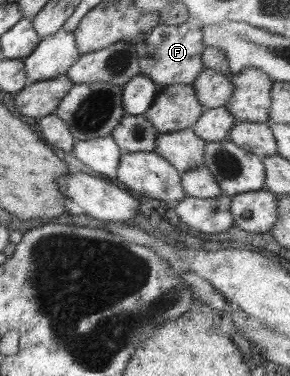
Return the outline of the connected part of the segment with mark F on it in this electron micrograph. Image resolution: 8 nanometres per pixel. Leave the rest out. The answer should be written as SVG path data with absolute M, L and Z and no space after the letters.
M186 20L176 26L164 24L153 26L142 42L134 44L134 49L139 62L139 74L147 76L160 87L170 84L191 85L205 67L201 61L201 52L205 49L203 30L195 21Z

